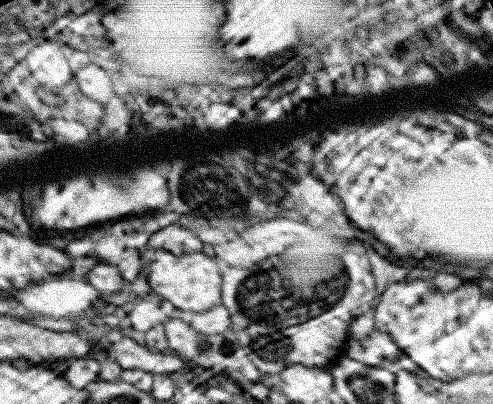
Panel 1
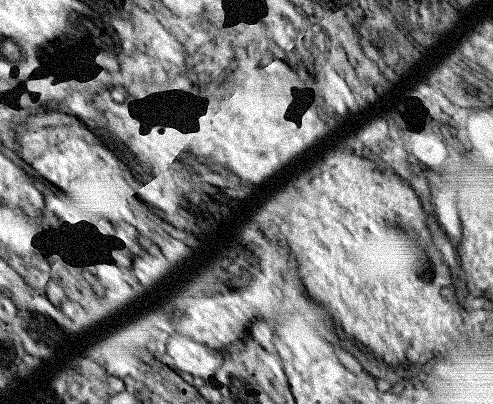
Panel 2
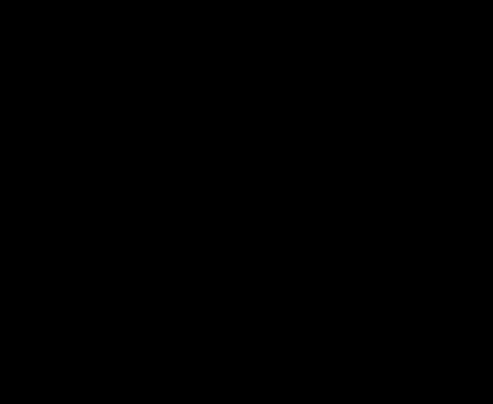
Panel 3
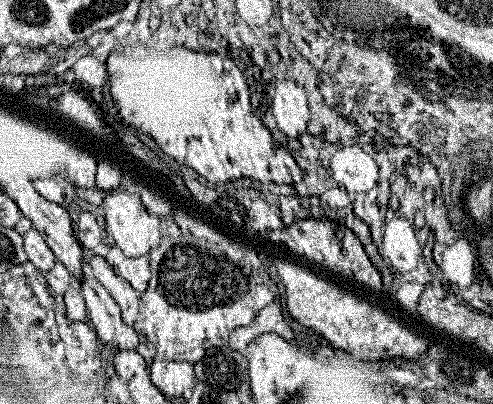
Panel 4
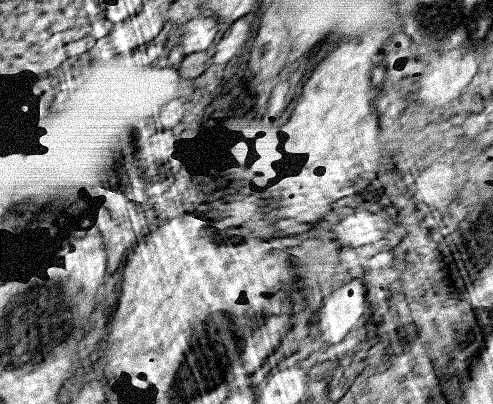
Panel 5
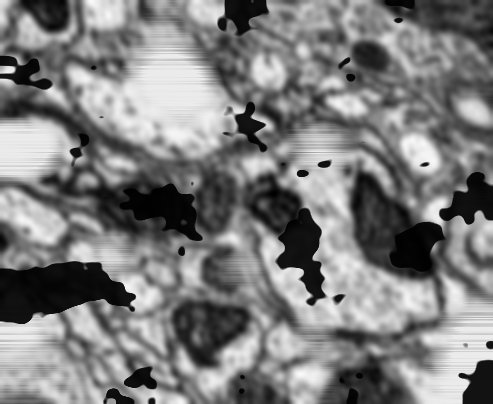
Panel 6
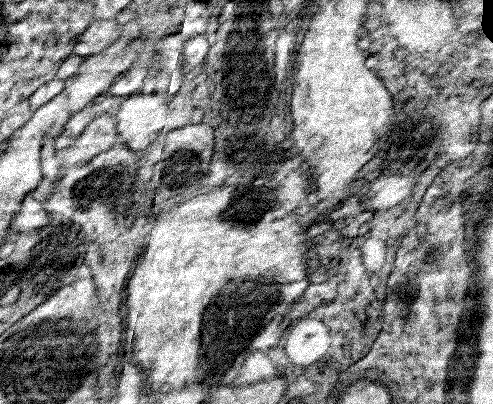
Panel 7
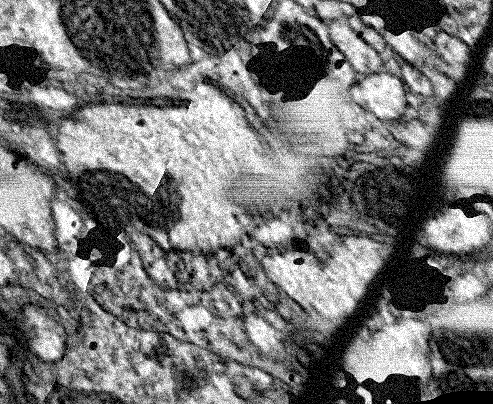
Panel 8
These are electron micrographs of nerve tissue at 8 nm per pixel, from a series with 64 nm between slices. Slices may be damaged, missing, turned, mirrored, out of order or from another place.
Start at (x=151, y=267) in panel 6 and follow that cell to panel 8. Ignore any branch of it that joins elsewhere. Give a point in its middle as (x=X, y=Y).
(x=353, y=117)

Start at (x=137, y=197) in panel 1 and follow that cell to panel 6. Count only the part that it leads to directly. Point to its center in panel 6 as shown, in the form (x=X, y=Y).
(x=87, y=182)

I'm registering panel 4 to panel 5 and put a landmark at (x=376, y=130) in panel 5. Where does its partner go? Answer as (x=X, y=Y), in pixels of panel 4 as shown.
(x=183, y=49)

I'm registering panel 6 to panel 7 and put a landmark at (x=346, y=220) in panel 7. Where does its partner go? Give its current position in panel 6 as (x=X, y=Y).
(x=291, y=108)

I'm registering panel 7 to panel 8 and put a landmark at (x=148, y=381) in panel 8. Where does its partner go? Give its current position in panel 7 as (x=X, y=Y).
(x=433, y=308)

